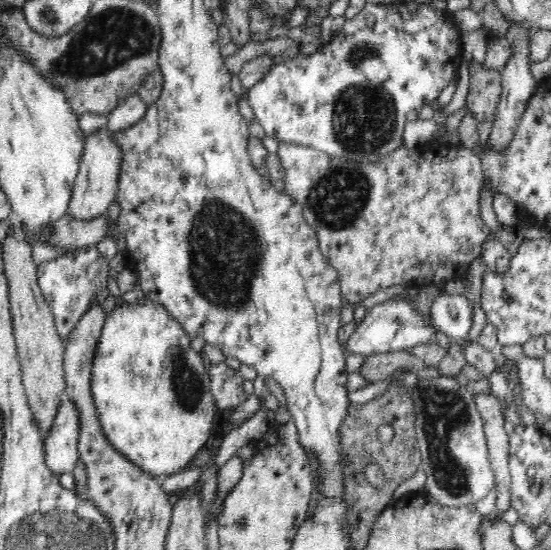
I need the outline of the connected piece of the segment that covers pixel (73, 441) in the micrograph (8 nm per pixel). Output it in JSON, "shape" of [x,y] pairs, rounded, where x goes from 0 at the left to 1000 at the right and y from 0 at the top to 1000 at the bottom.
{"shape":[[[122,725],[107,738],[89,795],[83,795],[80,824],[83,840],[103,865],[132,858],[143,838],[143,760],[136,735]]]}

